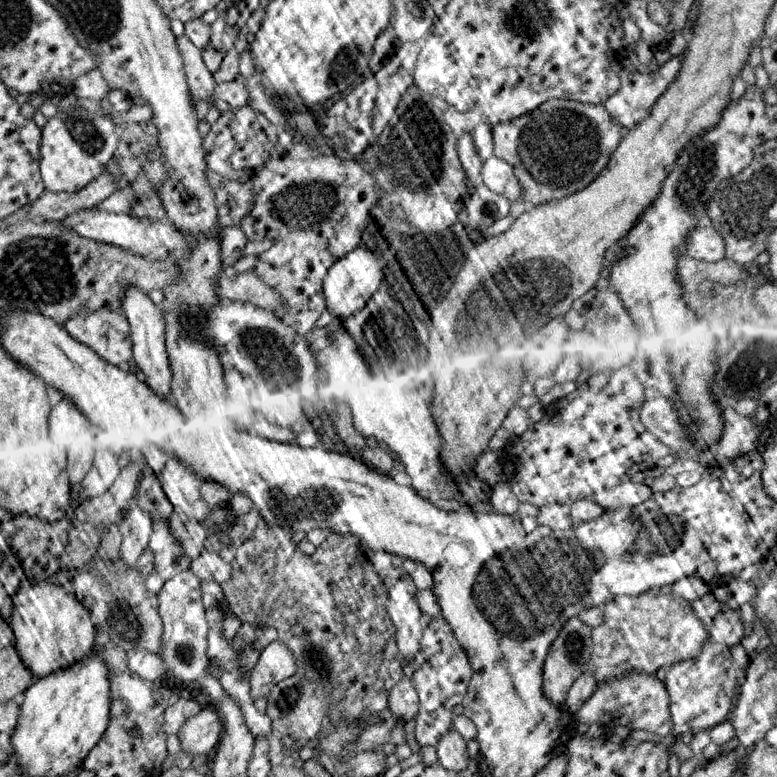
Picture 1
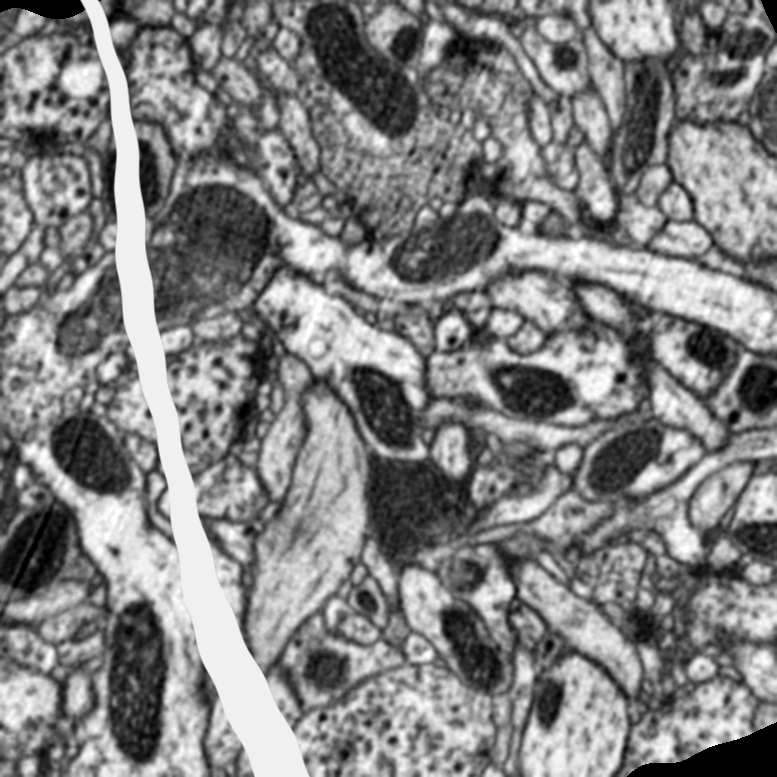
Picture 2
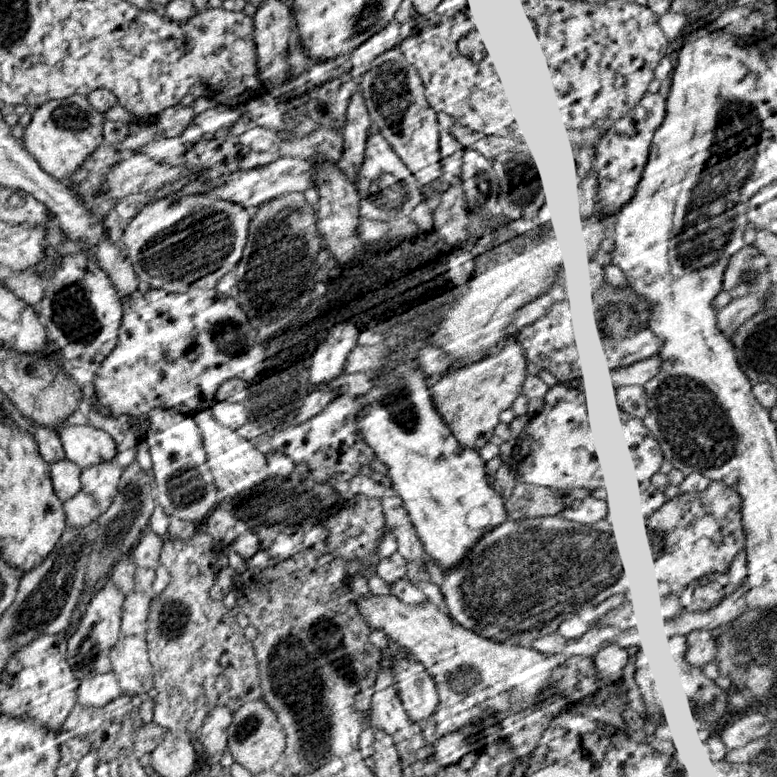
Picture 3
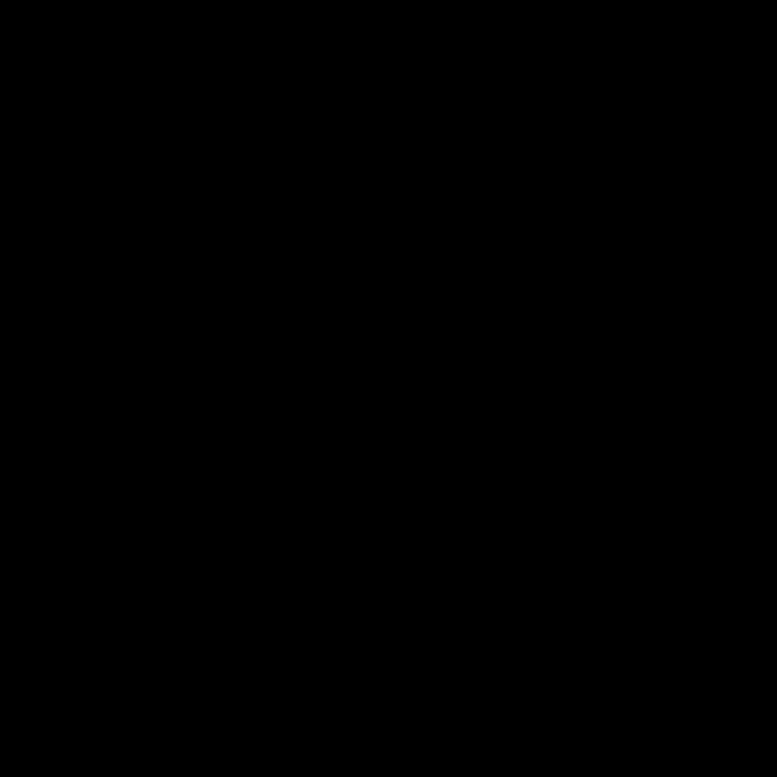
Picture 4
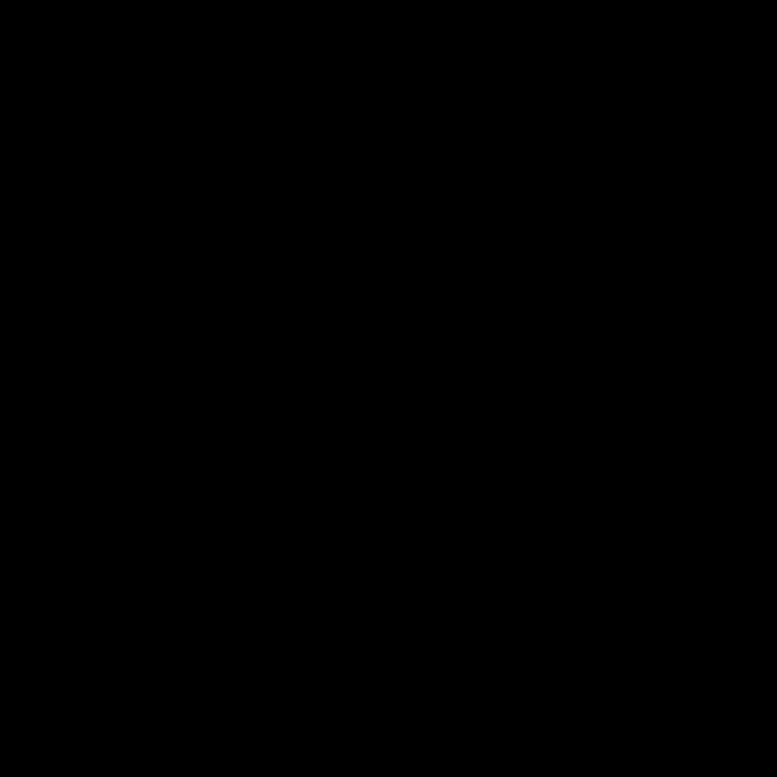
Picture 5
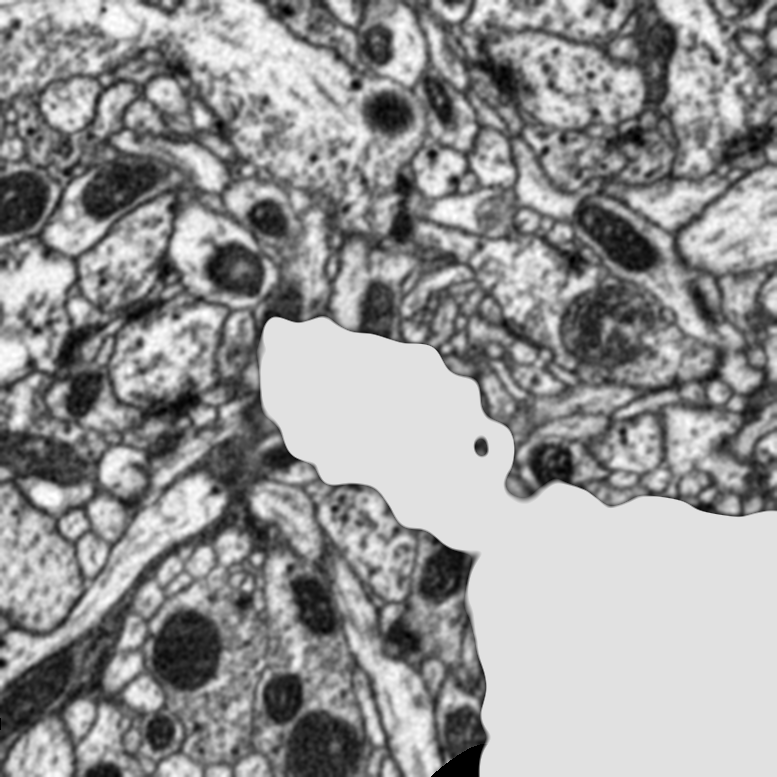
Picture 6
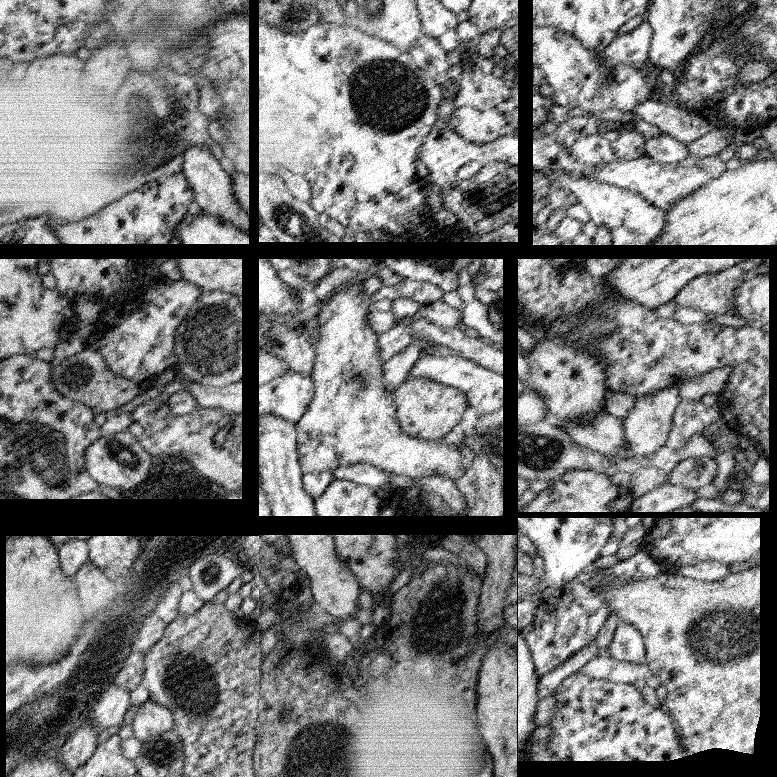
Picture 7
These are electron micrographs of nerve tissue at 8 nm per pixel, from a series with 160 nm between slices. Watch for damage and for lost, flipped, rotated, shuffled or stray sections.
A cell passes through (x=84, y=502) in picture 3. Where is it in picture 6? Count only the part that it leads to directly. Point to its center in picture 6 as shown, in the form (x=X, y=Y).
(x=92, y=553)

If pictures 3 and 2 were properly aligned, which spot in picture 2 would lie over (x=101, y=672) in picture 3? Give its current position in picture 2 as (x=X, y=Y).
(x=567, y=30)

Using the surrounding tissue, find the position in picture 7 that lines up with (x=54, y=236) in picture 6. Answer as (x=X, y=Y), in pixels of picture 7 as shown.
(x=44, y=221)

